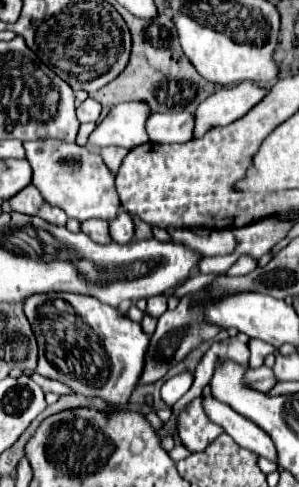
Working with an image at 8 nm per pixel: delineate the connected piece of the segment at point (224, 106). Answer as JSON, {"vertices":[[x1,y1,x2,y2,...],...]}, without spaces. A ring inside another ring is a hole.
{"vertices":[[240,83,234,87,224,87,210,95,200,107,196,109,196,127,194,137,202,137,212,127,224,127,246,115,252,107,256,107,264,97,264,87,256,83],[230,89,230,91,224,91]]}

